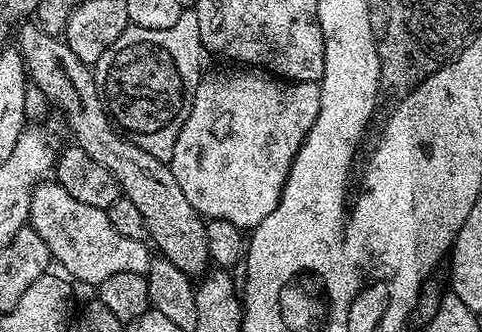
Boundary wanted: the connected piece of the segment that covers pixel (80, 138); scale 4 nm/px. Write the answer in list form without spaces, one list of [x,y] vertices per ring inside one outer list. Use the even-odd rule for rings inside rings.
[[[33,22],[23,23],[17,29],[16,40],[17,36],[16,47],[24,58],[29,79],[34,81],[36,86],[40,86],[40,90],[49,98],[51,105],[62,104],[63,110],[66,111],[66,120],[70,123],[70,132],[74,135],[73,143],[82,148],[84,154],[88,154],[88,158],[92,158],[95,162],[100,162],[100,166],[108,166],[108,170],[112,170],[116,182],[122,187],[122,195],[127,196],[139,208],[141,216],[144,217],[144,226],[148,226],[148,237],[152,244],[154,240],[153,247],[155,249],[158,247],[157,251],[170,260],[172,266],[184,270],[186,276],[201,277],[207,271],[206,263],[210,264],[212,260],[207,221],[194,209],[192,202],[188,202],[188,198],[184,198],[184,190],[180,190],[180,182],[176,182],[176,174],[170,168],[169,163],[160,158],[152,158],[152,154],[148,154],[148,150],[140,150],[140,146],[136,146],[136,142],[132,142],[114,127],[106,112],[106,105],[102,102],[102,93],[98,90],[98,82],[91,65],[80,62],[80,58],[76,58],[76,54],[72,54],[65,39],[44,34]]]

